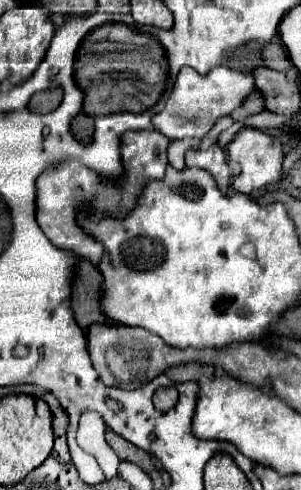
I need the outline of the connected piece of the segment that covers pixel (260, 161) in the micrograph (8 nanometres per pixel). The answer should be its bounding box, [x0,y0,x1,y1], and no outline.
[228,128,284,194]

